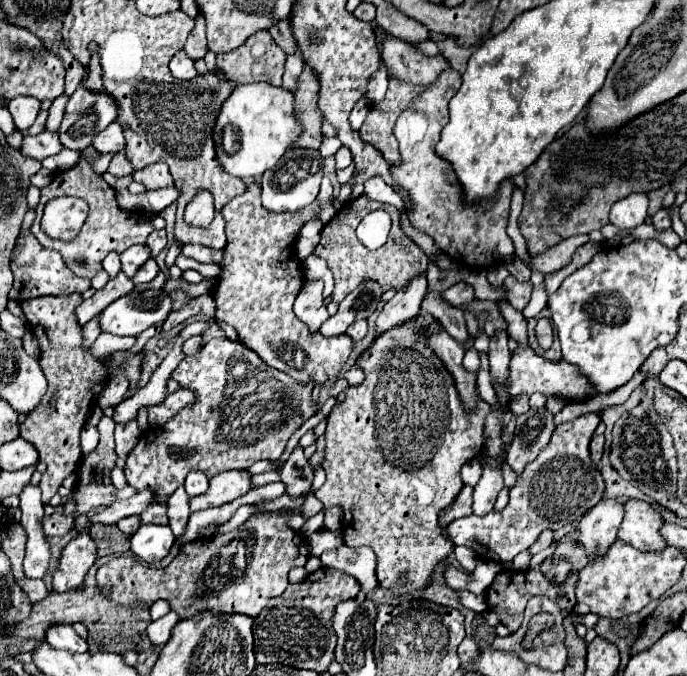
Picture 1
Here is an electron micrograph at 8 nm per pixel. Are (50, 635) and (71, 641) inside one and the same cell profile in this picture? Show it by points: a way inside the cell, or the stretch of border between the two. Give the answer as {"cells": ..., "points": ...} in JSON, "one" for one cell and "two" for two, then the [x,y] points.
{"cells":"one","points":[[67,641]]}

